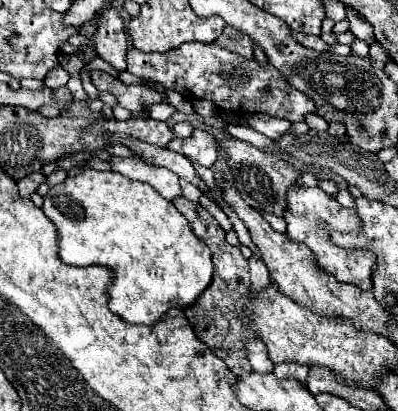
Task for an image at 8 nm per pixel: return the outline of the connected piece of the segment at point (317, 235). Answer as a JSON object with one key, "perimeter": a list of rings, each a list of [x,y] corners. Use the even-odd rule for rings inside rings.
{"perimeter":[[[301,188],[301,190],[293,190],[293,194],[289,194],[289,210],[285,212],[285,222],[287,222],[287,236],[293,242],[303,242],[305,246],[311,248],[311,252],[315,254],[315,264],[337,278],[337,282],[349,282],[355,284],[361,290],[371,290],[373,282],[371,282],[371,272],[375,266],[375,258],[373,252],[367,250],[343,250],[339,246],[333,244],[331,234],[327,228],[323,228],[319,222],[323,220],[327,208],[323,204],[337,204],[337,200],[333,200],[331,196],[327,196],[321,188]]]}

